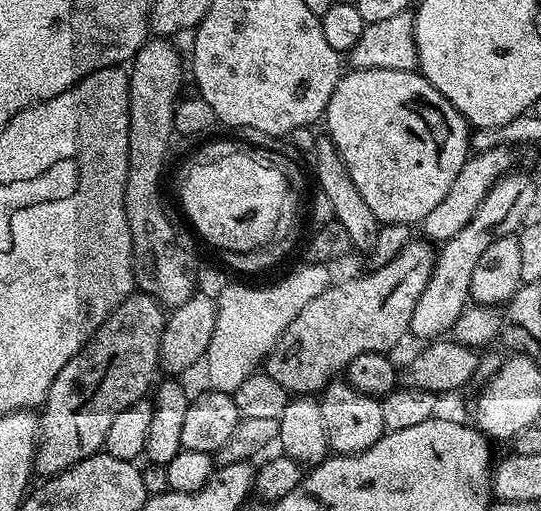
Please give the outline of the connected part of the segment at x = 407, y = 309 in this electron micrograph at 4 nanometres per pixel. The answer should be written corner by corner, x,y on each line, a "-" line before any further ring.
413,240
394,256
384,266
369,269
369,274
361,278
348,278
345,282
333,281
322,296
314,296
294,320
290,320
290,328
282,332
278,344
269,352
262,363
263,373
274,376
282,388
286,388
292,396
316,396
323,391
329,382
337,377
339,372
347,371
350,360
362,352
378,352
383,354
391,351
391,346
396,346
403,340
404,334
409,333
408,325
410,316
414,316
414,304
418,304
418,296
426,288
436,264
437,251
433,243
427,240

